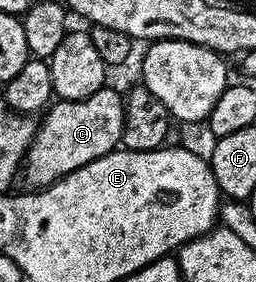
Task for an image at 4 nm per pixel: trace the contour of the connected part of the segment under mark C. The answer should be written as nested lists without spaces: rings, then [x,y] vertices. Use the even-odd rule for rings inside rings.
[[[110,89],[97,90],[92,92],[92,96],[75,102],[55,101],[45,111],[42,122],[37,123],[34,139],[26,149],[24,165],[20,170],[21,177],[26,177],[30,185],[27,187],[48,187],[84,164],[119,149],[126,108],[123,95]]]

